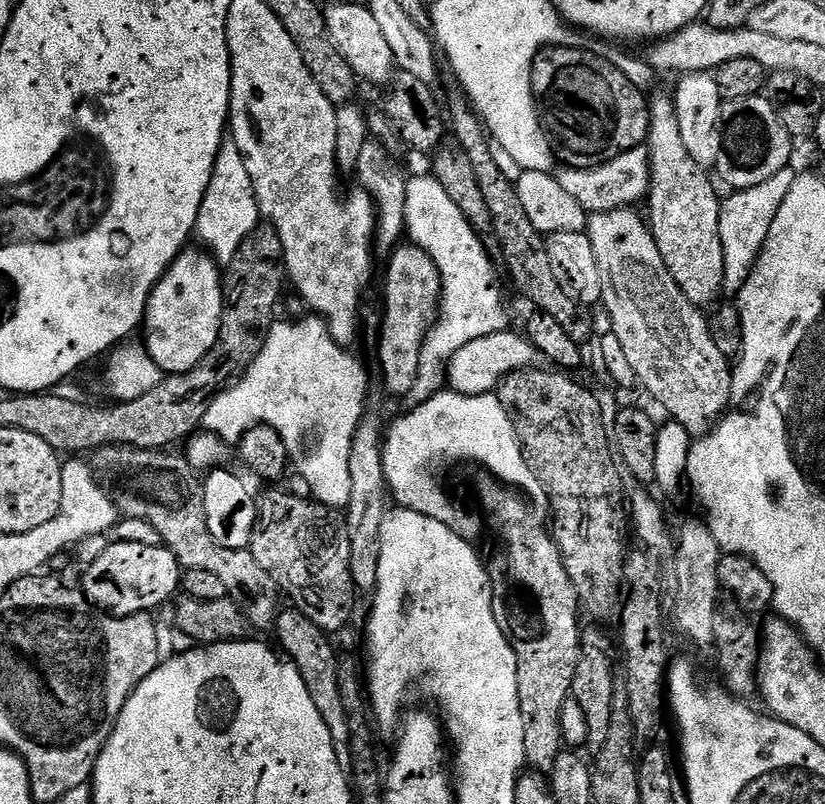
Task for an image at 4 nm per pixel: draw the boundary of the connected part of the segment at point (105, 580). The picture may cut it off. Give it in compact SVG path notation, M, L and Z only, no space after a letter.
M134 542L109 543L106 554L84 571L82 591L90 603L111 612L113 616L138 616L151 613L151 608L164 604L182 584L182 569L178 558L163 546L142 546Z

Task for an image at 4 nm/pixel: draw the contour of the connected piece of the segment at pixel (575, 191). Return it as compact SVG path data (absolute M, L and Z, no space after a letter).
M644 146L626 150L626 154L618 154L618 158L597 168L564 166L561 169L561 172L555 173L557 182L562 186L562 190L567 190L573 196L574 202L578 202L578 206L582 206L589 214L639 205L639 200L641 203L652 187L652 162L648 159L648 150Z

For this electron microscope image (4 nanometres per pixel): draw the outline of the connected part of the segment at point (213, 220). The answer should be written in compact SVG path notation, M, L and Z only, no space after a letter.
M230 138L225 139L220 148L218 158L214 162L214 174L210 178L210 186L206 190L206 198L202 198L202 206L198 210L196 219L195 239L201 240L213 260L221 266L231 265L235 260L238 250L248 240L248 235L262 222L258 198L254 194L254 182L250 182L250 170L246 170L246 158L238 150L238 142Z

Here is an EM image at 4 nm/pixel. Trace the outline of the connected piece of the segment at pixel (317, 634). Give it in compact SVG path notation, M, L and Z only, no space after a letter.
M296 608L283 609L276 618L274 633L280 642L279 647L283 653L291 657L297 670L302 674L306 682L307 690L310 691L310 698L314 701L326 728L330 731L331 741L334 742L335 758L338 759L338 766L342 774L351 777L353 772L353 756L350 750L350 732L346 721L346 714L342 705L341 688L338 686L339 655L330 642L331 637L322 631L316 624L310 622L304 613Z

